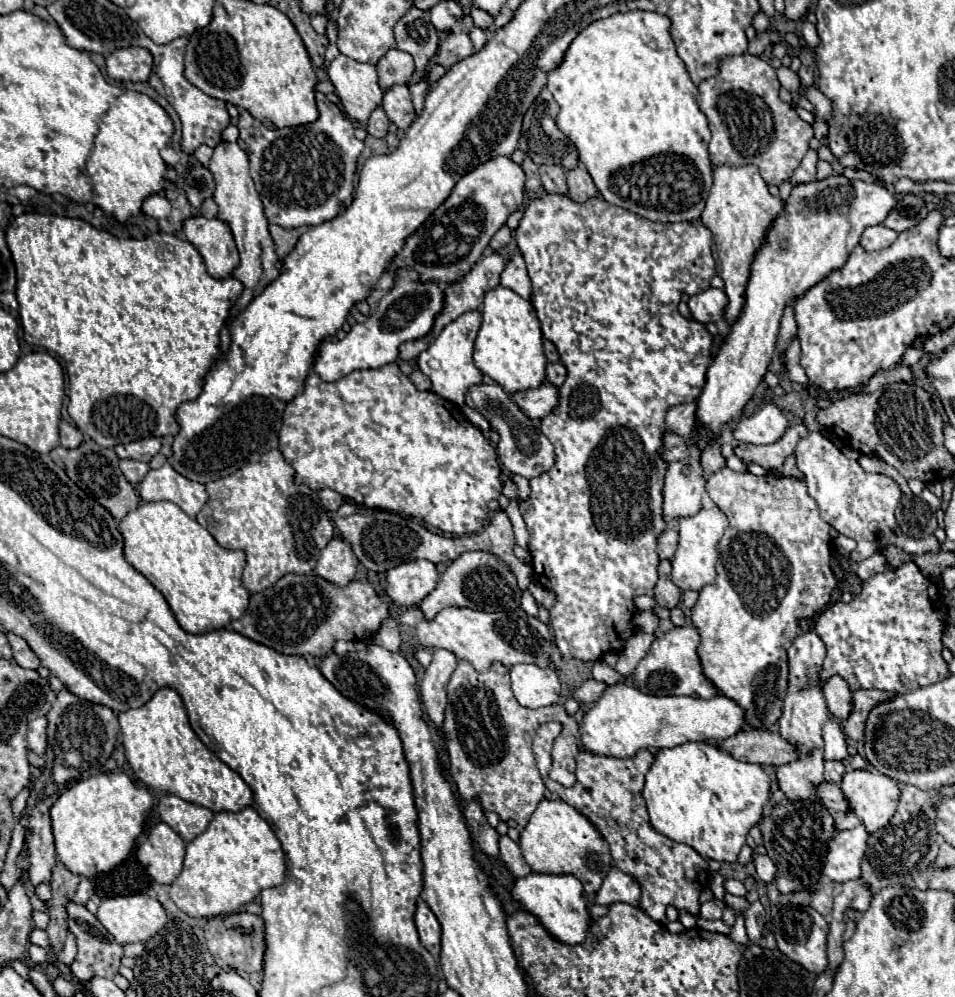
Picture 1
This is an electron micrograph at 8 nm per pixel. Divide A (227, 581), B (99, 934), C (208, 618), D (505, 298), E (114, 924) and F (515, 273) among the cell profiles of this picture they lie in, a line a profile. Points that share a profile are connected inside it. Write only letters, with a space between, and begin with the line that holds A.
A C
B
D
E
F

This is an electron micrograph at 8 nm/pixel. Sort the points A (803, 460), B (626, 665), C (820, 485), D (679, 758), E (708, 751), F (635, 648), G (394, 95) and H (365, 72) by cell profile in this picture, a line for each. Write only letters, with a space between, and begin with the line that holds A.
A C
B F
D E
G
H

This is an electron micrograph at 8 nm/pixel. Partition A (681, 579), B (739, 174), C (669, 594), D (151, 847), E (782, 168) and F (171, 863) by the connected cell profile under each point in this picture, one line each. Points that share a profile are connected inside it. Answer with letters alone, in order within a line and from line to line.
A
B
C
D F
E

